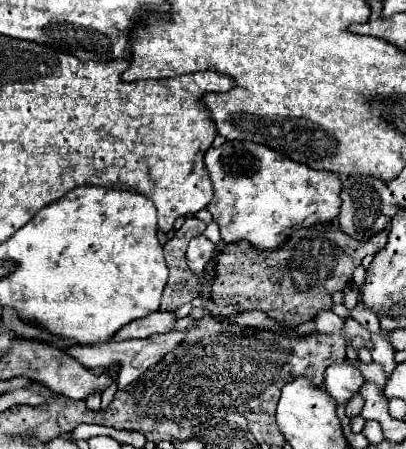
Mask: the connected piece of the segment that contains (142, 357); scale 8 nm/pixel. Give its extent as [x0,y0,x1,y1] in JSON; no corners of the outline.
[64,330,186,391]

